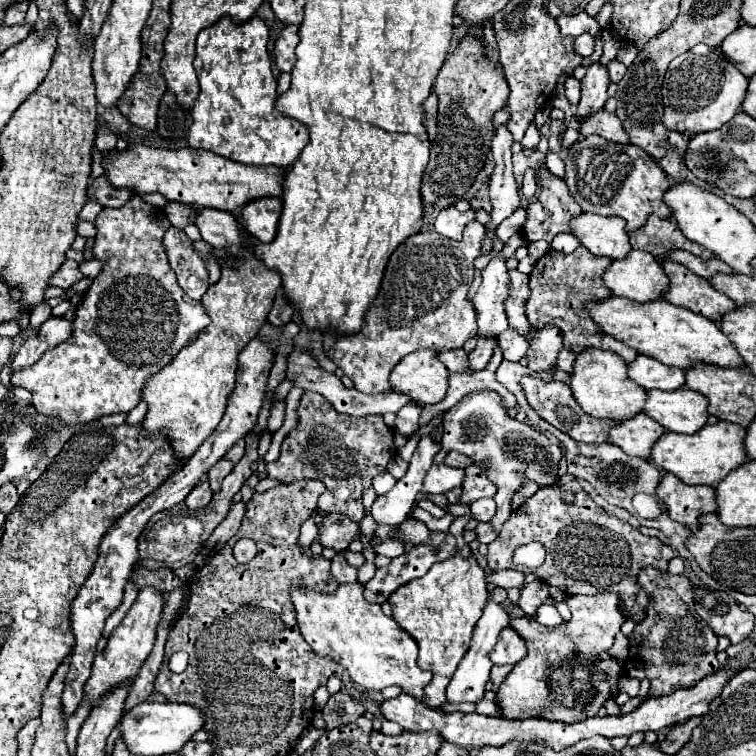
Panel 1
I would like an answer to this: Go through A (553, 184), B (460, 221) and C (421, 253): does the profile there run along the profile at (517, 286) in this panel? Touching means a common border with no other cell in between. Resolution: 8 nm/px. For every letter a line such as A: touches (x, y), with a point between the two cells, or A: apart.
A: apart
B: apart
C: apart

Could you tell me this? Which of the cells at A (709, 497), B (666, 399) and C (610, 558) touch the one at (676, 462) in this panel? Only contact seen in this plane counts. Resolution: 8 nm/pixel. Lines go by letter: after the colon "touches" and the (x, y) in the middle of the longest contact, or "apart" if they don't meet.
A: touches (689, 483)
B: touches (685, 433)
C: apart

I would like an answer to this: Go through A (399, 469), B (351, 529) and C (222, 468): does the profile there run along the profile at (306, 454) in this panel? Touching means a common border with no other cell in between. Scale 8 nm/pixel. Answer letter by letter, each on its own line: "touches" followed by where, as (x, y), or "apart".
A: touches (389, 461)
B: touches (344, 515)
C: apart

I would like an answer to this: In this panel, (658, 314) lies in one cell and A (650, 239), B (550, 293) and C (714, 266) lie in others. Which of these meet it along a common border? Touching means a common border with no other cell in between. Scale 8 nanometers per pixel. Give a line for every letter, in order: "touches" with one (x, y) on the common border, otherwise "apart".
A: apart
B: touches (603, 329)
C: apart

